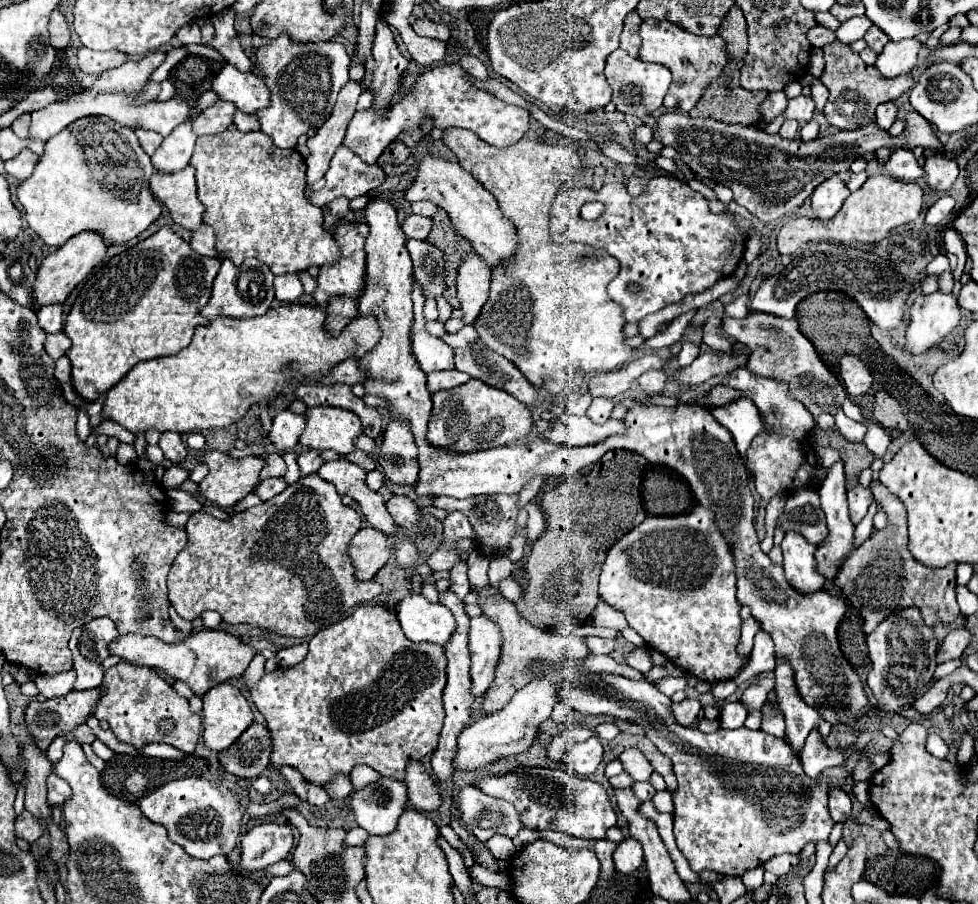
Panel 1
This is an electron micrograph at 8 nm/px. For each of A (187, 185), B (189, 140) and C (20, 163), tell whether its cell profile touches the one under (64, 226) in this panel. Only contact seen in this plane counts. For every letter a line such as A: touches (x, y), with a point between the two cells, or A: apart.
A: touches (151, 190)
B: touches (152, 163)
C: touches (31, 172)

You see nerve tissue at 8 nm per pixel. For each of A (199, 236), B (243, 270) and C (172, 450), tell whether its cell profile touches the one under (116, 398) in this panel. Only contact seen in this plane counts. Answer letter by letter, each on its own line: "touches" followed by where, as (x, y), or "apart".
A: apart
B: touches (240, 318)
C: touches (170, 432)

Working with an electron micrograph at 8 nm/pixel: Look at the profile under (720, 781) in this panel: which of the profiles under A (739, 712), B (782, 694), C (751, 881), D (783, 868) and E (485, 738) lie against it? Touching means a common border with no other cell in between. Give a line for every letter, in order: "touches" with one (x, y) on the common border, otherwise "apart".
A: touches (731, 729)
B: touches (790, 747)
C: touches (751, 869)
D: touches (778, 855)
E: touches (582, 678)

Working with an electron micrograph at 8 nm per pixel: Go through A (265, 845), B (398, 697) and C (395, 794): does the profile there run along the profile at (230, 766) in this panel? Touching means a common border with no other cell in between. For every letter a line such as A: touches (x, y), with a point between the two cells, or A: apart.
A: apart
B: touches (271, 744)
C: apart

